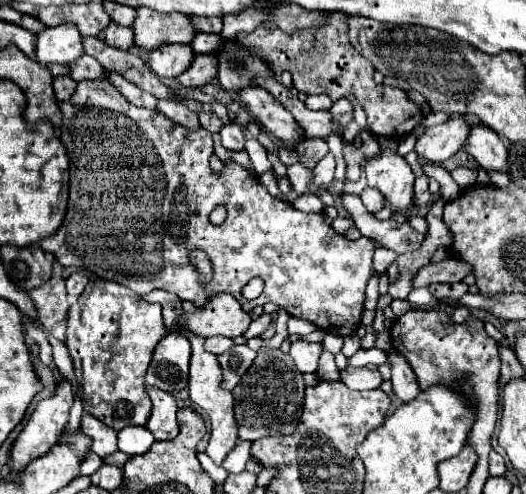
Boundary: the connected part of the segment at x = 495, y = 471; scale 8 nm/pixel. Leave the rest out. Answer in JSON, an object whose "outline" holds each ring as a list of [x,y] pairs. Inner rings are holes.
{"outline":[[[491,452],[489,454],[489,474],[491,476],[503,476],[505,470],[507,470],[507,466],[505,466],[503,456],[497,454],[497,452]]]}

